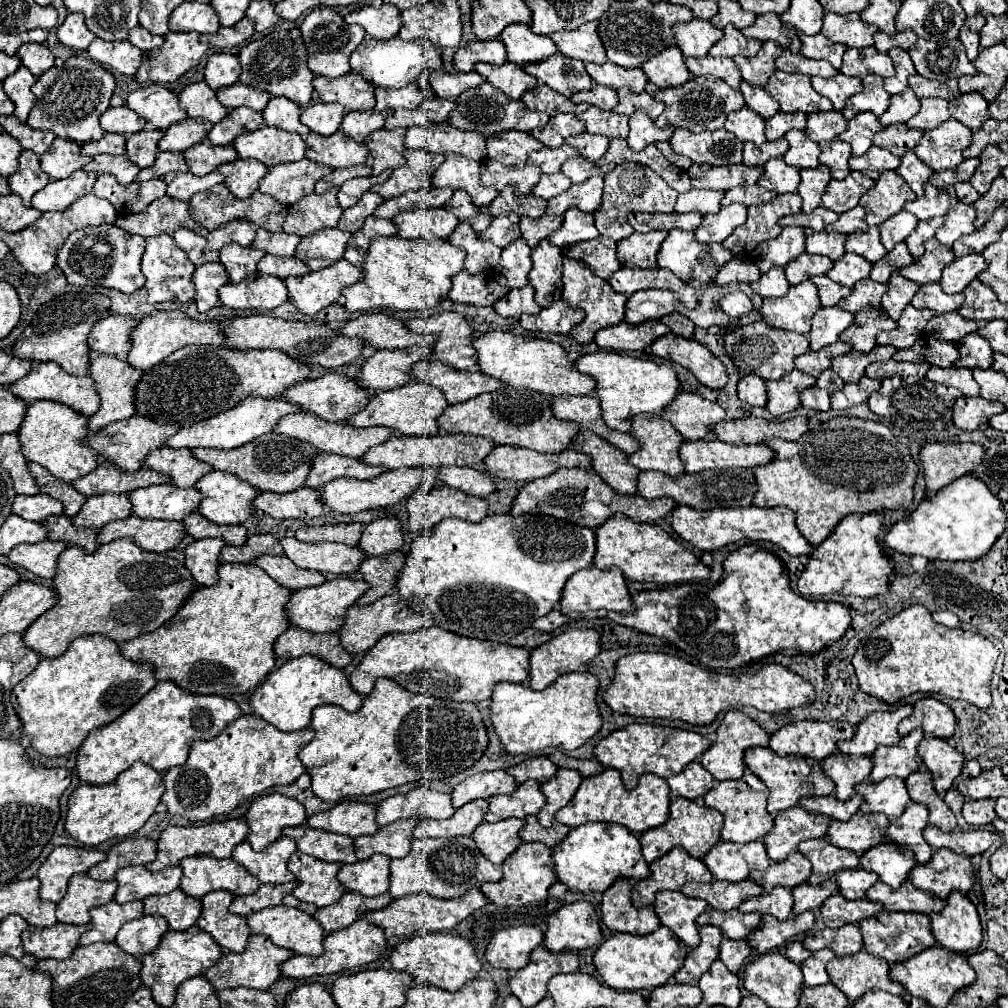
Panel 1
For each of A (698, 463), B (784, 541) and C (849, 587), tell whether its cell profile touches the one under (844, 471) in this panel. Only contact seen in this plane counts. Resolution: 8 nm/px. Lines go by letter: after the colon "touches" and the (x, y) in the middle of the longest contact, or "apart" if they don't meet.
A: touches (768, 461)
B: touches (794, 519)
C: touches (839, 521)

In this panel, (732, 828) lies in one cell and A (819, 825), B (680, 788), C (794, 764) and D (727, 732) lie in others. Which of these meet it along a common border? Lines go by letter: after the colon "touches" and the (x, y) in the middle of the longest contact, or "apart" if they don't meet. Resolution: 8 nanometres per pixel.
A: touches (769, 830)
B: touches (709, 790)
C: touches (768, 791)
D: touches (733, 779)

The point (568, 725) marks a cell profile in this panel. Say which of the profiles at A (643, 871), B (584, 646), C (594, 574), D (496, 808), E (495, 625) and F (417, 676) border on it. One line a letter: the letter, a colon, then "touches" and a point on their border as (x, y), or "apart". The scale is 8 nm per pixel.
A: apart
B: touches (552, 681)
C: apart
D: apart
E: apart
F: touches (505, 681)

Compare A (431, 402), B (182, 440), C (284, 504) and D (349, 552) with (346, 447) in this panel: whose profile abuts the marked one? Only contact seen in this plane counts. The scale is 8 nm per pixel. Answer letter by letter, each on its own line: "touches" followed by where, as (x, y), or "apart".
A: touches (367, 427)
B: touches (282, 417)
C: apart
D: apart

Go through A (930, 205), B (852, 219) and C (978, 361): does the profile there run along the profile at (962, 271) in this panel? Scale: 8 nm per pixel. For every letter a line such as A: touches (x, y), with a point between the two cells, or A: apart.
A: apart
B: apart
C: apart

